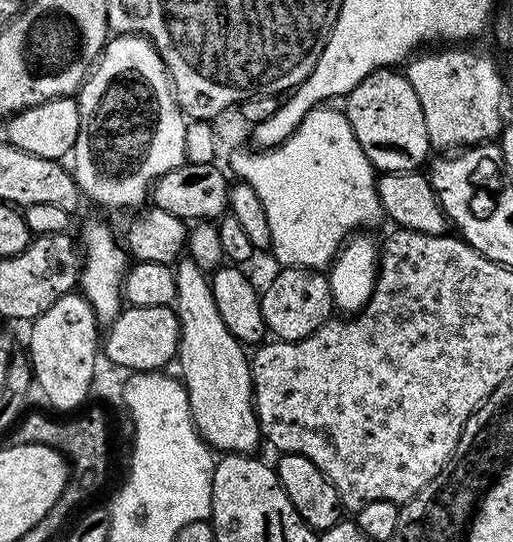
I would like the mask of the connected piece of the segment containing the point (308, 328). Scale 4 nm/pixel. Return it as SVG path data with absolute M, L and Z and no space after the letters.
M284 267L268 283L268 288L260 291L260 304L262 305L262 317L264 326L269 332L272 331L277 340L285 343L293 343L299 339L310 337L328 319L333 318L334 304L332 290L328 284L327 274L323 270L310 267Z

